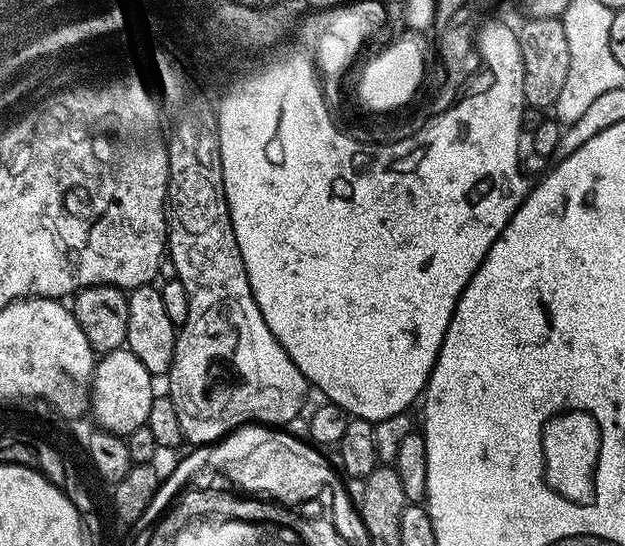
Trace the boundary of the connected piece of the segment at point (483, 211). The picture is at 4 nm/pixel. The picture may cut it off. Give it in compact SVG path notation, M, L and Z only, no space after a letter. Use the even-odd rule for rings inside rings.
M515 40L515 50L507 56L509 76L503 68L497 68L497 74L491 81L497 90L489 89L487 96L479 96L471 100L471 104L457 106L455 112L449 113L447 120L433 122L433 126L425 129L424 136L419 136L411 148L402 149L390 146L382 141L374 144L362 140L359 144L339 140L331 132L329 117L323 118L321 100L315 96L314 78L311 67L306 62L273 62L262 65L265 73L265 106L257 106L257 110L265 110L265 122L237 122L237 124L253 124L259 130L225 130L225 150L223 138L217 138L217 151L221 153L221 183L227 200L227 208L231 216L231 224L235 228L235 240L239 252L243 256L243 264L247 268L247 280L267 326L279 344L295 360L299 372L314 387L317 386L326 394L330 403L338 405L349 416L362 418L371 423L379 423L391 416L399 416L410 409L413 401L420 399L433 371L435 360L439 356L439 348L443 344L443 336L447 336L447 324L451 324L451 316L455 312L455 304L459 296L467 288L471 276L483 264L491 244L503 232L503 228L517 211L519 200L527 193L526 175L523 172L521 158L521 134L523 135L523 112L525 101L525 69L519 40Z

